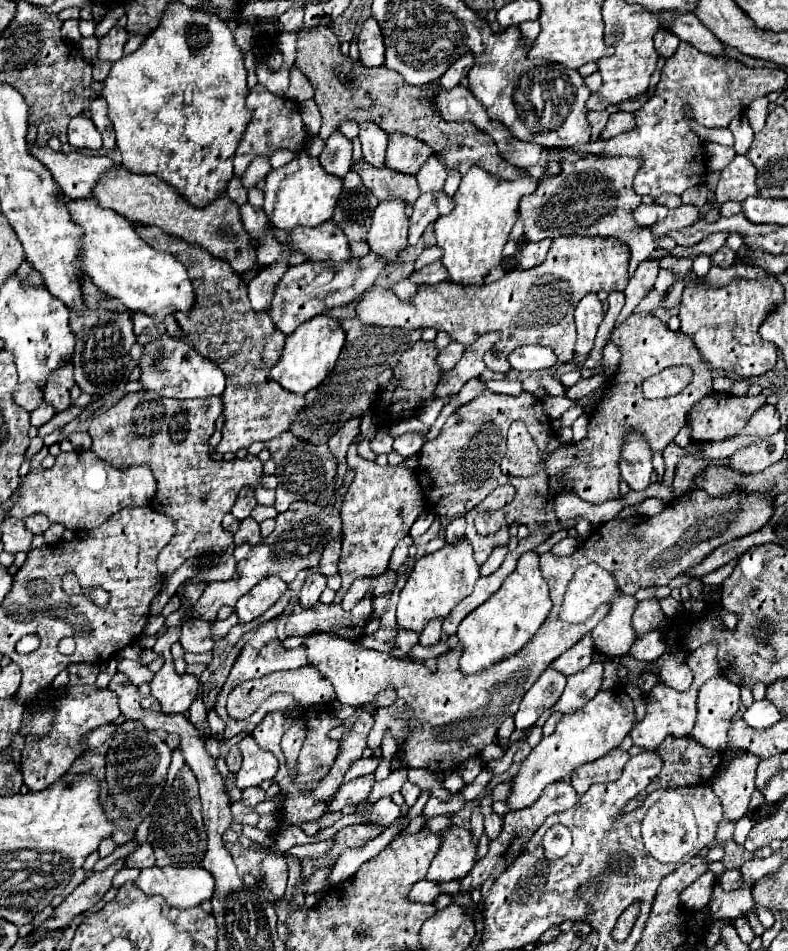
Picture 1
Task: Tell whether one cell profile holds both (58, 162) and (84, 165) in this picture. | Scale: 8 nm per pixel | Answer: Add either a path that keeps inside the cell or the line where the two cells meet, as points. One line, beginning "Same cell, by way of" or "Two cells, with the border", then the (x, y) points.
Same cell, by way of (71, 166)

